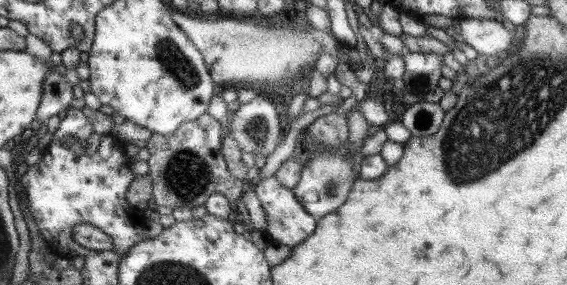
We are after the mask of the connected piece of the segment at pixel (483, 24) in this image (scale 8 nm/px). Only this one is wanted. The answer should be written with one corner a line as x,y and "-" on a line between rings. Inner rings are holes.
463,19
459,22
464,42
478,54
502,58
509,54
514,32
507,30
503,23
494,19

